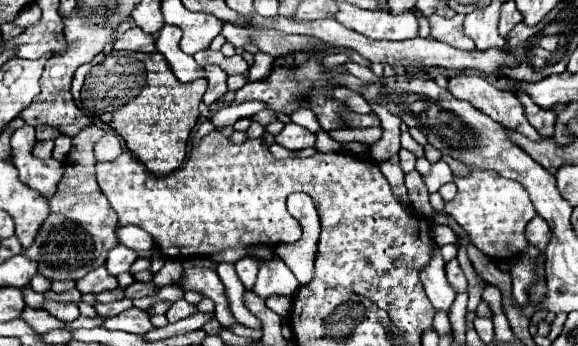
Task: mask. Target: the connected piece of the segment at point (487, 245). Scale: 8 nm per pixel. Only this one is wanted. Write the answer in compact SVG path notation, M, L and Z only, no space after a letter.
M471 165L467 167L467 177L453 177L457 185L457 195L455 199L445 203L445 213L451 215L469 233L473 245L489 259L505 261L519 257L523 251L529 249L529 241L525 239L525 225L533 217L537 217L537 211L529 199L527 189L523 189L519 181L499 177L499 173L475 169Z

